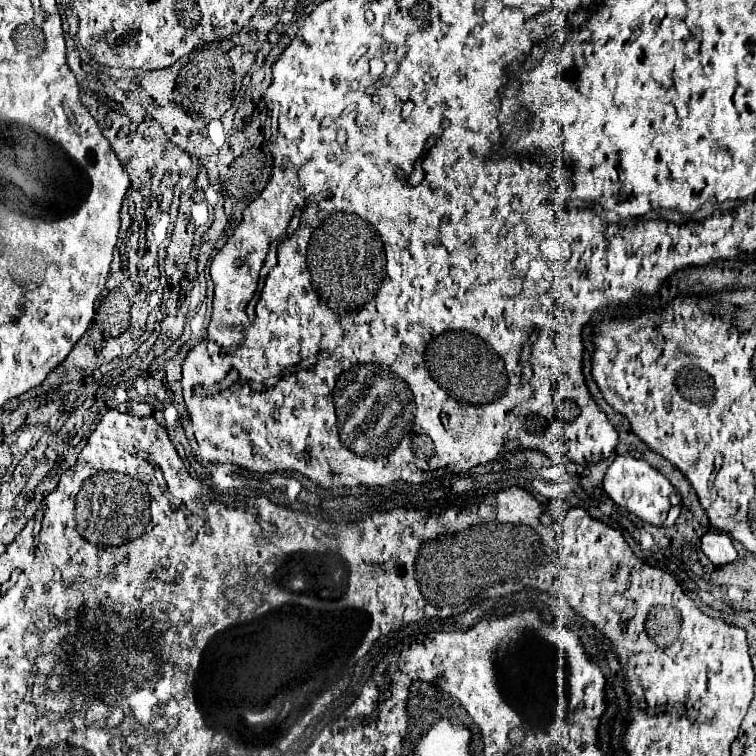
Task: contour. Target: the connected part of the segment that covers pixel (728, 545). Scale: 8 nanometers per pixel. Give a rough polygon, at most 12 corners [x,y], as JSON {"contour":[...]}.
{"contour":[[729,535],[703,537],[703,553],[713,565],[733,563],[737,551]]}

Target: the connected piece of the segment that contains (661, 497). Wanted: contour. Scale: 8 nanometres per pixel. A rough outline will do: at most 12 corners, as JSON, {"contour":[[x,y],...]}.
{"contour":[[617,457],[603,487],[619,505],[671,527],[681,503],[643,459]]}

